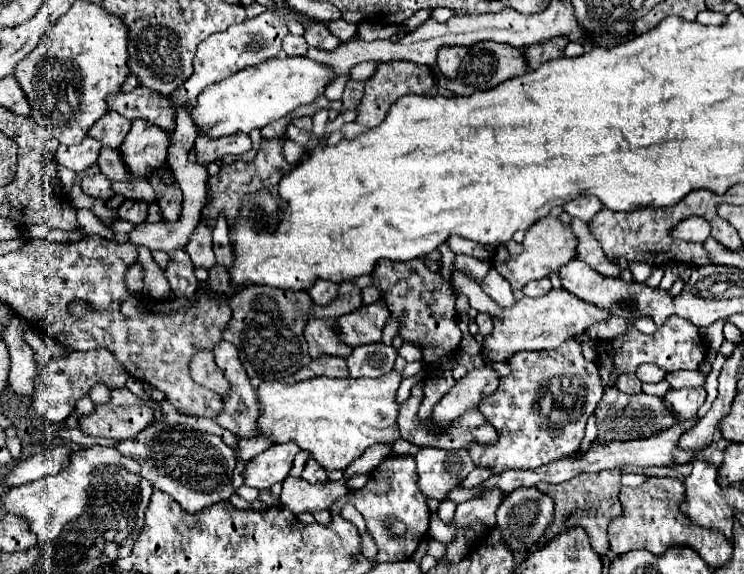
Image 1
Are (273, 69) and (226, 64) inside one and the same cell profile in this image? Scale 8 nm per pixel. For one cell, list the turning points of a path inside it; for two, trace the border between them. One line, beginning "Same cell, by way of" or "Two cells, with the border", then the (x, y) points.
Two cells, with the border (193, 108), (196, 105), (196, 98), (208, 86), (221, 82), (232, 74), (238, 73), (241, 69), (259, 65), (259, 63), (264, 63), (283, 53)

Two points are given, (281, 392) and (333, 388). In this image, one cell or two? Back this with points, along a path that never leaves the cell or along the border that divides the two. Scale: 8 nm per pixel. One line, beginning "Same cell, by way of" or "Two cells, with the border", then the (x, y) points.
Same cell, by way of (307, 394)

